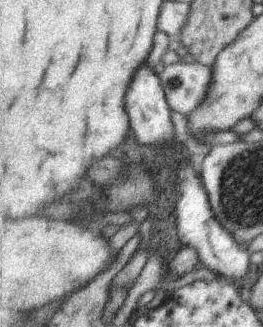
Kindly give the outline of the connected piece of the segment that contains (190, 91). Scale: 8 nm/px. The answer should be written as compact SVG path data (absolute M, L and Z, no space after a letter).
M194 61L193 63L175 62L166 65L159 73L173 111L184 116L192 114L205 98L212 86L212 66Z

